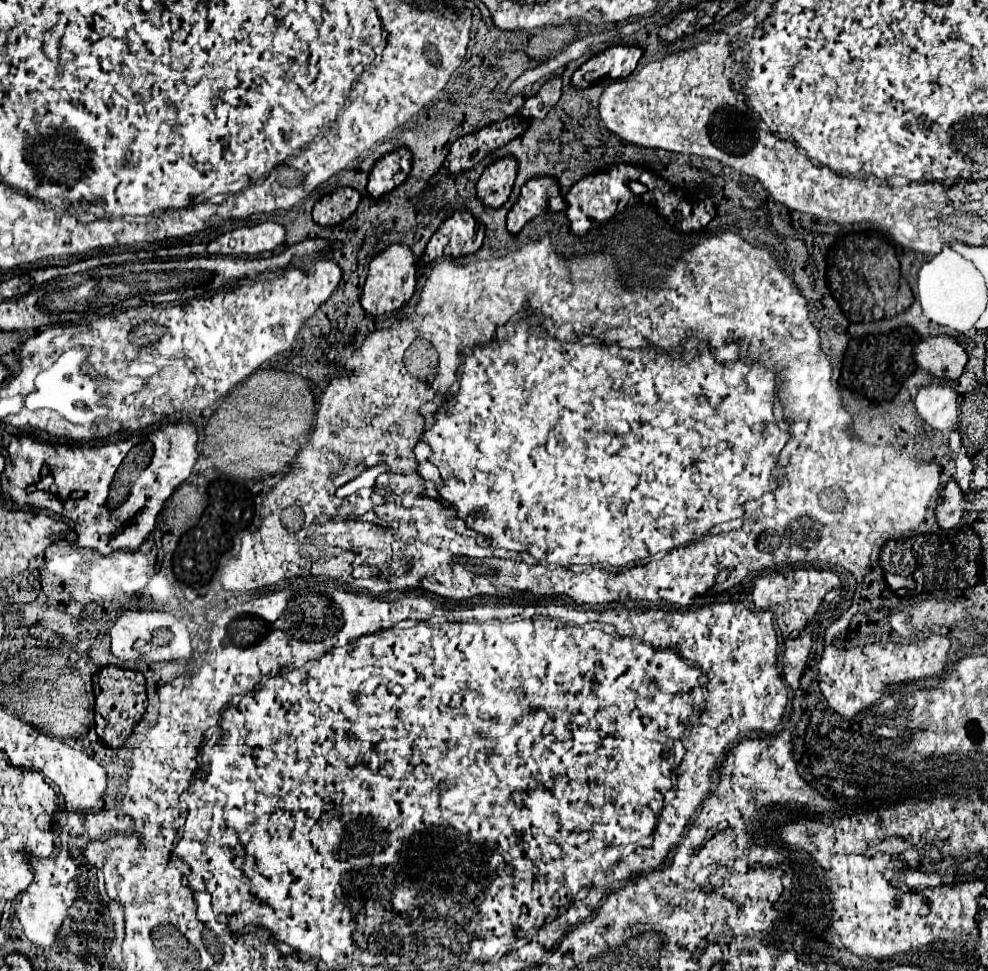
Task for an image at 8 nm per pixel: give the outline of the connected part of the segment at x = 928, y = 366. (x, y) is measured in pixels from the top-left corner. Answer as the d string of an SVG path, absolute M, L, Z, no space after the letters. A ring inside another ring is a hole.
M952 336L926 338L914 348L914 354L916 354L916 362L926 372L944 380L960 378L968 362L964 348Z

